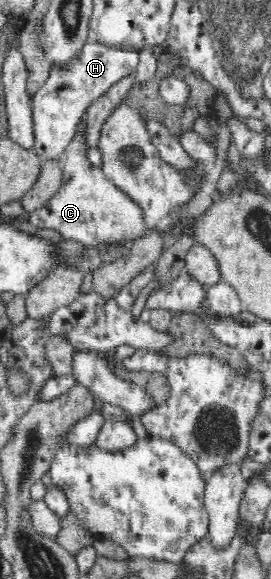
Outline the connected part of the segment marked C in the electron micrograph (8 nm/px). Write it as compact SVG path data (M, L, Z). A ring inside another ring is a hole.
M85 120L61 160L62 183L57 194L47 202L47 206L39 208L26 218L37 228L56 231L62 239L78 242L83 246L95 249L102 246L106 250L130 248L152 230L147 225L145 211L142 205L123 192L123 188L89 162L84 134Z

